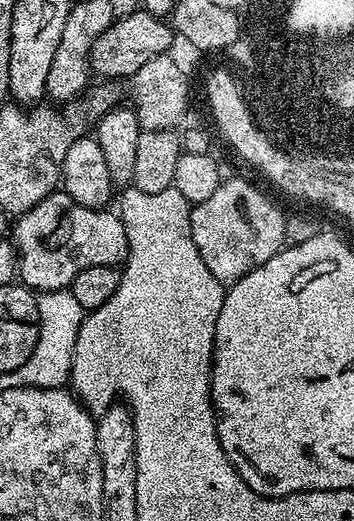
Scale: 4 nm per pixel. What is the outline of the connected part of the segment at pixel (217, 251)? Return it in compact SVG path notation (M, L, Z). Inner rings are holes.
M225 179L214 190L206 202L192 208L192 237L194 246L198 246L198 254L202 254L202 262L210 266L210 274L222 282L241 280L250 270L262 266L274 253L285 247L286 216L280 213L280 208L264 192L259 192L248 180Z

